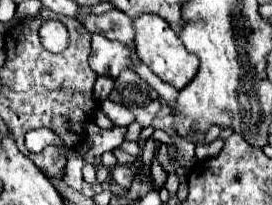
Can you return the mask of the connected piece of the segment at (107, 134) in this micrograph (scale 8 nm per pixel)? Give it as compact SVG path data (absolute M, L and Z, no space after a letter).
M93 120L85 123L85 131L91 138L91 149L82 157L86 162L93 165L100 163L101 155L107 151L119 147L124 140L124 135L127 132L127 127L117 127L110 130L101 129Z

